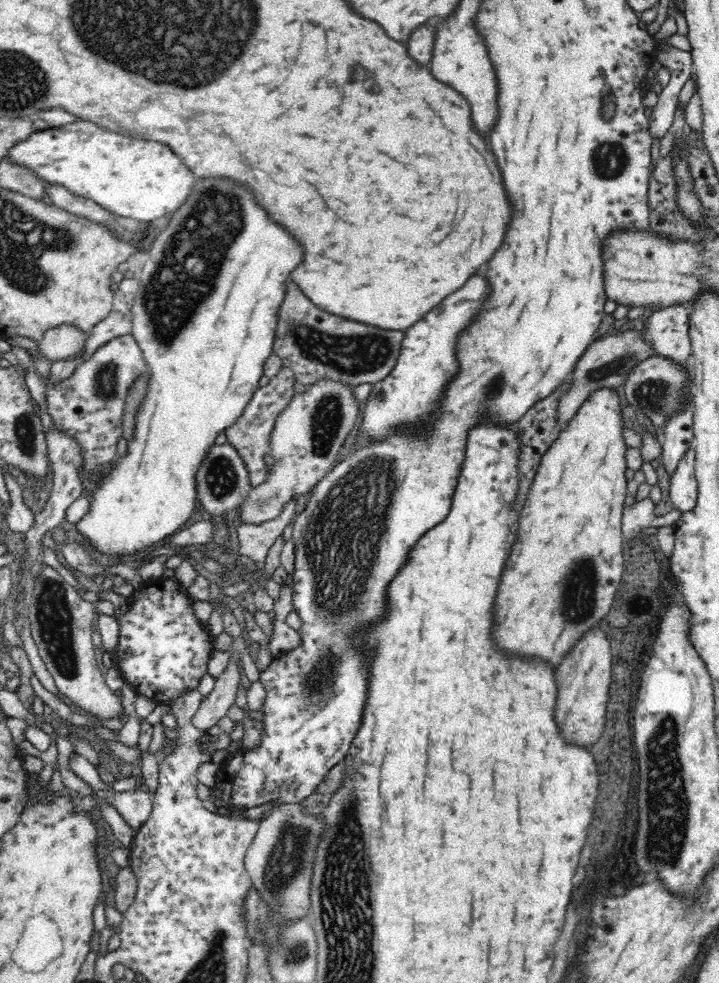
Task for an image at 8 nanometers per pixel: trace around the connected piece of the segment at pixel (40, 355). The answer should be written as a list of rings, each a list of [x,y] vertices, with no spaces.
[[[60,326],[48,330],[36,346],[34,360],[47,360],[51,365],[56,362],[73,360],[77,365],[84,364],[87,335],[71,326]]]

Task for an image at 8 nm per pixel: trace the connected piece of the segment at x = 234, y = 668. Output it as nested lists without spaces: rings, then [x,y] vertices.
[[[233,653],[228,666],[216,678],[212,692],[202,698],[196,714],[192,717],[192,724],[201,732],[212,728],[220,718],[226,716],[228,708],[235,704],[236,686],[242,676],[240,670],[240,657]]]

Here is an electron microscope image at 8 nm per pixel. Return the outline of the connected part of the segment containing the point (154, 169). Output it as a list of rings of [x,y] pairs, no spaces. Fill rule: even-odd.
[[[84,119],[43,131],[36,130],[26,140],[18,141],[9,149],[7,156],[13,162],[29,166],[44,183],[60,184],[72,194],[94,200],[110,213],[142,222],[152,222],[168,212],[174,212],[188,198],[190,188],[194,186],[194,174],[166,144],[112,132]]]

